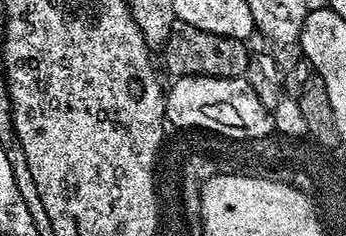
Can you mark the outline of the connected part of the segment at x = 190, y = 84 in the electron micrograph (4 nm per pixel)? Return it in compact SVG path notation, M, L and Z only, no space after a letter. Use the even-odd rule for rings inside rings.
M188 76L174 78L166 90L166 120L171 127L181 123L214 126L229 134L262 134L271 126L270 112L262 110L263 102L254 91L253 81L246 78L213 78L212 76Z

